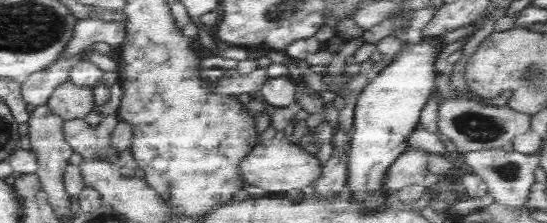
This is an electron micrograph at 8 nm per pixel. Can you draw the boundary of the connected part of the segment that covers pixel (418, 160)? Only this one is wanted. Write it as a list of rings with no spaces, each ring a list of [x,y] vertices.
[[[408,146],[408,148],[394,160],[384,177],[383,192],[392,197],[399,190],[411,184],[423,187],[432,186],[439,180],[438,175],[427,171],[428,152]]]

